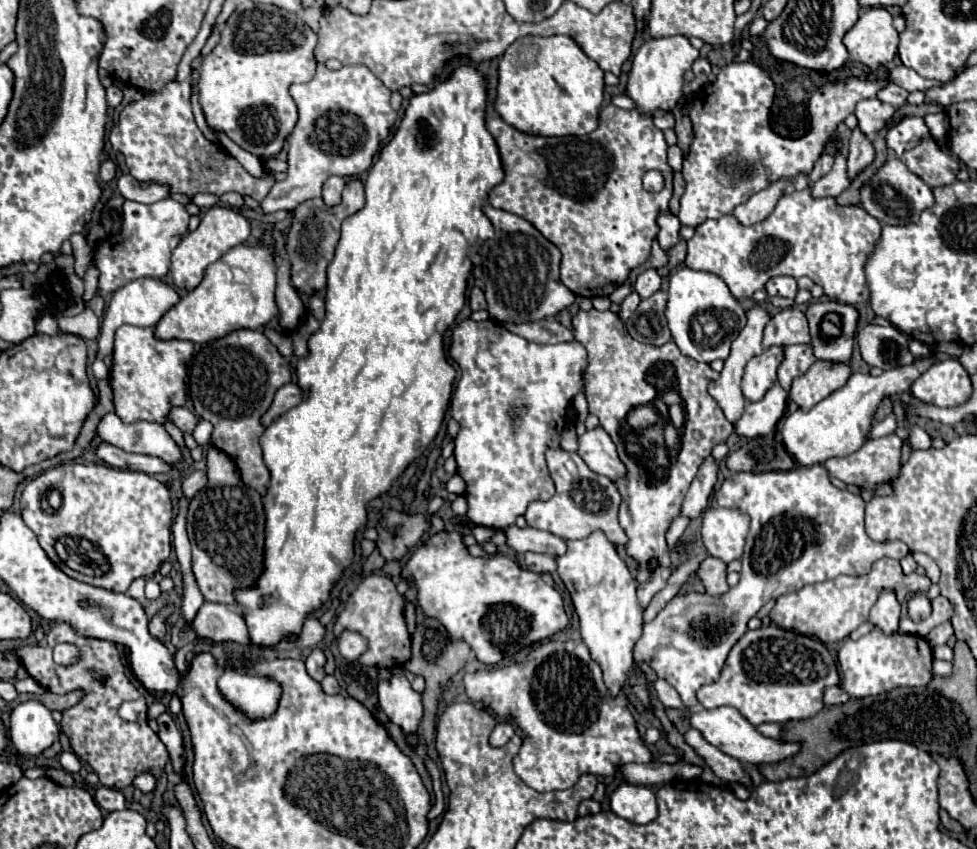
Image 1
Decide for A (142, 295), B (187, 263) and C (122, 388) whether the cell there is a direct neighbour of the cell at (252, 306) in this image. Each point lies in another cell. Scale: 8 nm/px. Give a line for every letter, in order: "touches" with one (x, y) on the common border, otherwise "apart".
A: touches (165, 312)
B: touches (211, 263)
C: touches (171, 339)

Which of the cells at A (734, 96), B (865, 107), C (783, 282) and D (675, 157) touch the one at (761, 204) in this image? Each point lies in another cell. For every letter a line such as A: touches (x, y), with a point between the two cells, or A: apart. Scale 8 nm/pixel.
A: touches (767, 186)
B: apart
C: apart
D: apart

